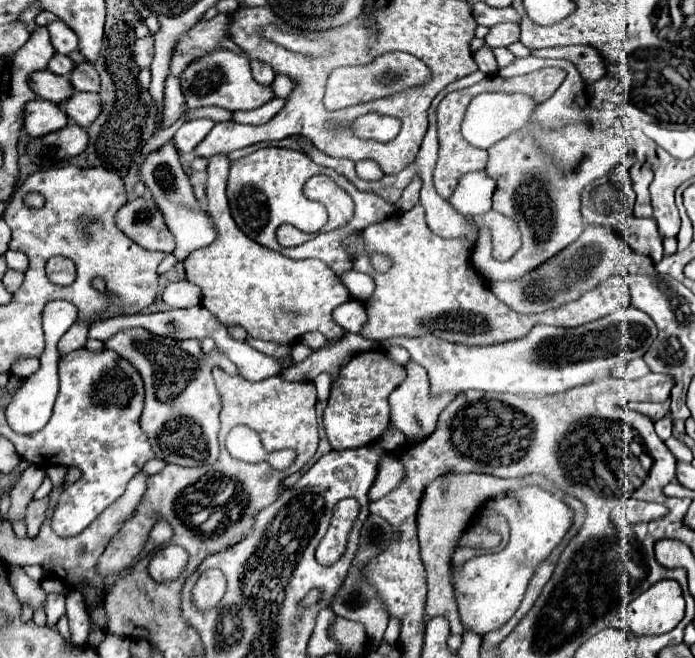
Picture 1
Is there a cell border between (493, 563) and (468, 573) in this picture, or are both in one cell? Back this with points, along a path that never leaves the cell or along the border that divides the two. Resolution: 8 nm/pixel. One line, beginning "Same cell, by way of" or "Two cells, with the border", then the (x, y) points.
Same cell, by way of (479, 564)

